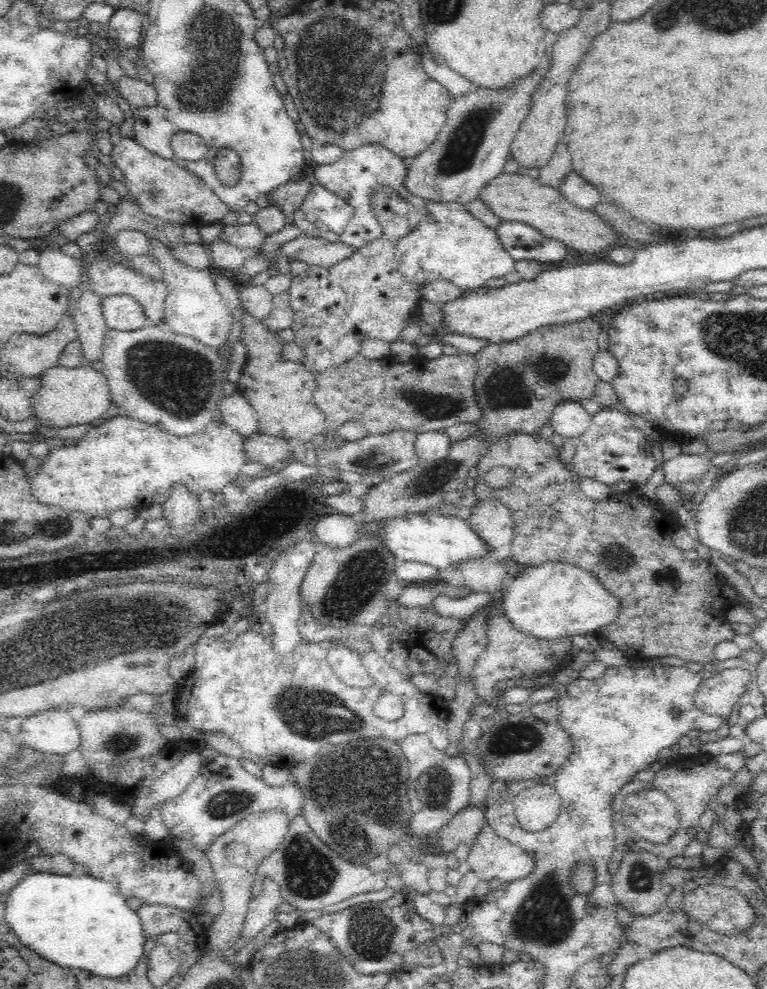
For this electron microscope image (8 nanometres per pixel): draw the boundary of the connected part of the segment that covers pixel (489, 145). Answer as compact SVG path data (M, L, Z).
M548 59L538 70L511 87L474 87L464 96L454 96L436 140L407 161L402 180L404 189L427 202L456 202L467 207L468 203L475 201L484 184L504 171L512 141L529 113L532 93L543 78L547 62Z

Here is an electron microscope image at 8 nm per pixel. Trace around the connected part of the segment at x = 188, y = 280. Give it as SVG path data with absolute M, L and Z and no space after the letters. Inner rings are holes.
M148 238L148 254L154 257L159 269L162 270L163 282L168 290L164 302L162 326L179 336L194 338L209 348L221 351L227 344L233 318L213 282L211 270L188 267L179 258L173 256L173 250L158 241L158 238Z

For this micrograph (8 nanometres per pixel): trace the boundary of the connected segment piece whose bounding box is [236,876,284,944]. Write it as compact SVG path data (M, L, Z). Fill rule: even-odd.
M260 876L262 880L262 892L249 902L249 909L242 924L237 939L242 939L244 944L250 942L264 927L270 925L275 918L274 910L284 899L280 894L280 887L269 876Z

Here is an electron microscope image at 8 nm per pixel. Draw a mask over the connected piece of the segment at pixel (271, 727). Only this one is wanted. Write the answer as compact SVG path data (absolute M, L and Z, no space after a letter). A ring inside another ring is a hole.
M256 626L238 634L231 642L214 640L214 637L199 638L195 643L195 666L188 677L192 679L188 709L180 719L199 732L216 731L226 734L247 757L256 755L264 759L266 764L278 766L289 767L305 762L308 758L320 754L324 746L380 736L400 742L412 734L424 734L428 736L435 750L445 754L448 752L449 702L444 701L438 693L420 692L406 676L386 662L382 653L375 650L361 654L364 666L374 681L373 686L362 688L344 684L327 661L328 651L338 646L342 646L339 641L301 642L287 659L282 659L272 647L270 634L267 637L260 635ZM385 694L394 696L400 702L402 716L399 720L381 720L375 716L373 707L378 698Z

